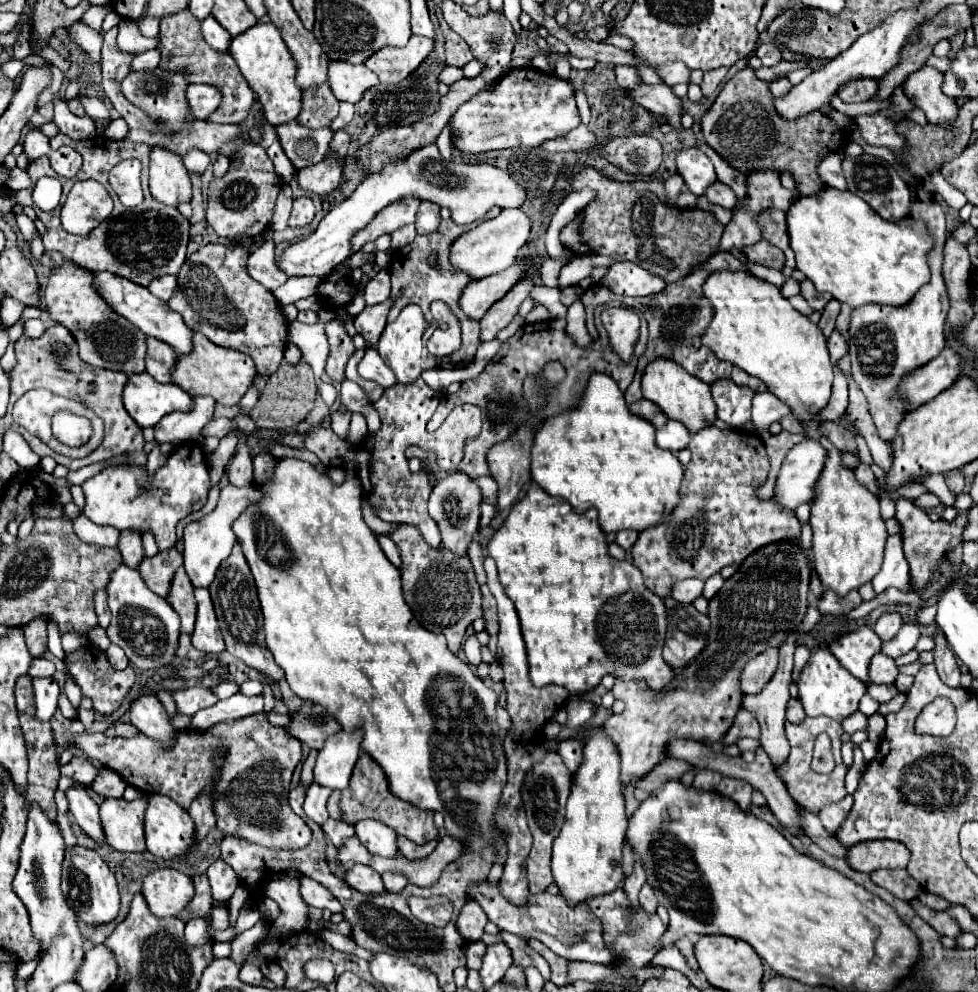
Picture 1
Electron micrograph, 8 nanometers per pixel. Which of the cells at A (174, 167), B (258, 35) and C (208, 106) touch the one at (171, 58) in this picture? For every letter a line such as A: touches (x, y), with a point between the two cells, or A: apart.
A: apart
B: touches (242, 74)
C: touches (215, 88)

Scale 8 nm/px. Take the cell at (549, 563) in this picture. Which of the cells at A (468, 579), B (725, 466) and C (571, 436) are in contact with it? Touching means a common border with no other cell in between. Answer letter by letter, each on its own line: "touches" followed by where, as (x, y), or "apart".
A: apart
B: touches (644, 582)
C: touches (570, 504)

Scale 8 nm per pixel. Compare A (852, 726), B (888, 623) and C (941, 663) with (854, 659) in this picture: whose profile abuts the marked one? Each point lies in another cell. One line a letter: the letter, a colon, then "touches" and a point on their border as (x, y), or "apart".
A: apart
B: touches (877, 635)
C: apart

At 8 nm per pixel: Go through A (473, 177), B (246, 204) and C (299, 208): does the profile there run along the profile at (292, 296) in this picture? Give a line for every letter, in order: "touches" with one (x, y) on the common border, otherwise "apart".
A: touches (305, 276)
B: apart
C: apart

